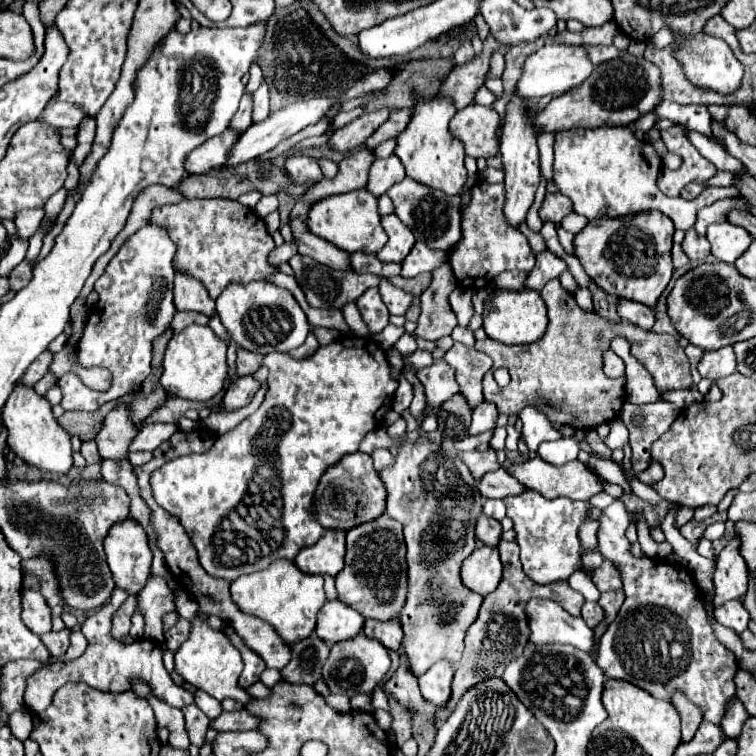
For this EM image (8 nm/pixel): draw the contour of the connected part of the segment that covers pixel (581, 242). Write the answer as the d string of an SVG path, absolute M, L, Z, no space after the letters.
M655 210L623 218L597 218L597 222L589 222L575 236L575 256L581 260L587 276L607 294L653 308L673 274L673 230L673 222Z

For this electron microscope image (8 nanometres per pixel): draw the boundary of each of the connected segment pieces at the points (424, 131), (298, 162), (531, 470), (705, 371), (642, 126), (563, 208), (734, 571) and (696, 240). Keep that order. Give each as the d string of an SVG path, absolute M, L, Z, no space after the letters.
M437 94L431 98L417 98L417 106L409 126L397 136L395 154L403 162L407 176L433 190L443 190L447 196L459 196L467 182L467 170L463 166L463 146L449 134L449 120L455 116L455 106L449 98Z
M291 156L287 158L287 172L297 184L307 184L307 182L319 182L323 180L323 172L317 164L317 160L307 158L307 156Z
M533 458L533 460L525 460L521 464L513 464L509 466L511 476L515 476L521 484L525 484L531 490L537 490L539 494L543 494L545 498L553 500L559 496L567 496L573 500L589 500L591 496L603 492L603 482L599 482L599 476L591 470L587 470L587 466L579 460L571 460L563 466L553 466L541 458Z
M725 346L725 348L713 350L713 352L705 352L701 362L699 362L699 366L697 366L697 370L699 370L699 374L703 378L709 378L713 382L733 374L735 372L735 354L733 354L733 348Z
M645 114L643 118L639 118L639 120L635 120L635 122L627 124L627 126L629 126L633 132L637 132L637 130L643 130L643 132L647 132L649 128L653 128L655 120L657 120L657 116L655 116L655 114Z
M553 192L553 194L545 194L545 200L539 208L539 218L543 222L559 224L563 220L563 216L567 216L571 210L573 210L571 200L559 192Z
M733 538L717 556L715 568L715 606L723 606L729 600L739 600L747 592L747 566L739 554L739 540Z
M691 228L691 230L685 232L685 240L683 240L681 246L683 246L683 252L689 256L689 260L693 264L699 262L701 258L705 258L711 252L711 245L706 236L699 236L695 232L695 228Z

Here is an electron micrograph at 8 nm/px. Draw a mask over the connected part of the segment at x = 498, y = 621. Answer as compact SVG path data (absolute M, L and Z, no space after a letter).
M499 542L499 554L501 554L501 562L503 562L503 580L499 584L499 588L493 594L487 594L481 610L479 610L479 618L469 626L467 636L465 636L465 650L463 650L463 658L455 670L455 678L453 678L453 696L451 702L445 708L437 710L437 720L447 720L457 704L457 700L465 694L467 688L471 688L473 684L491 678L491 676L503 676L505 666L517 658L519 654L523 654L523 648L529 640L529 622L527 622L527 612L525 606L531 598L549 598L549 600L557 600L569 614L573 616L581 616L581 606L583 606L583 596L577 594L573 588L569 588L567 580L559 580L555 584L537 584L531 578L527 578L527 574L523 574L521 562L519 562L519 544L517 542Z

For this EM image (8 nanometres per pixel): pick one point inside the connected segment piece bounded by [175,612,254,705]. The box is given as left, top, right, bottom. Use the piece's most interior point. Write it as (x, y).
(208, 660)

